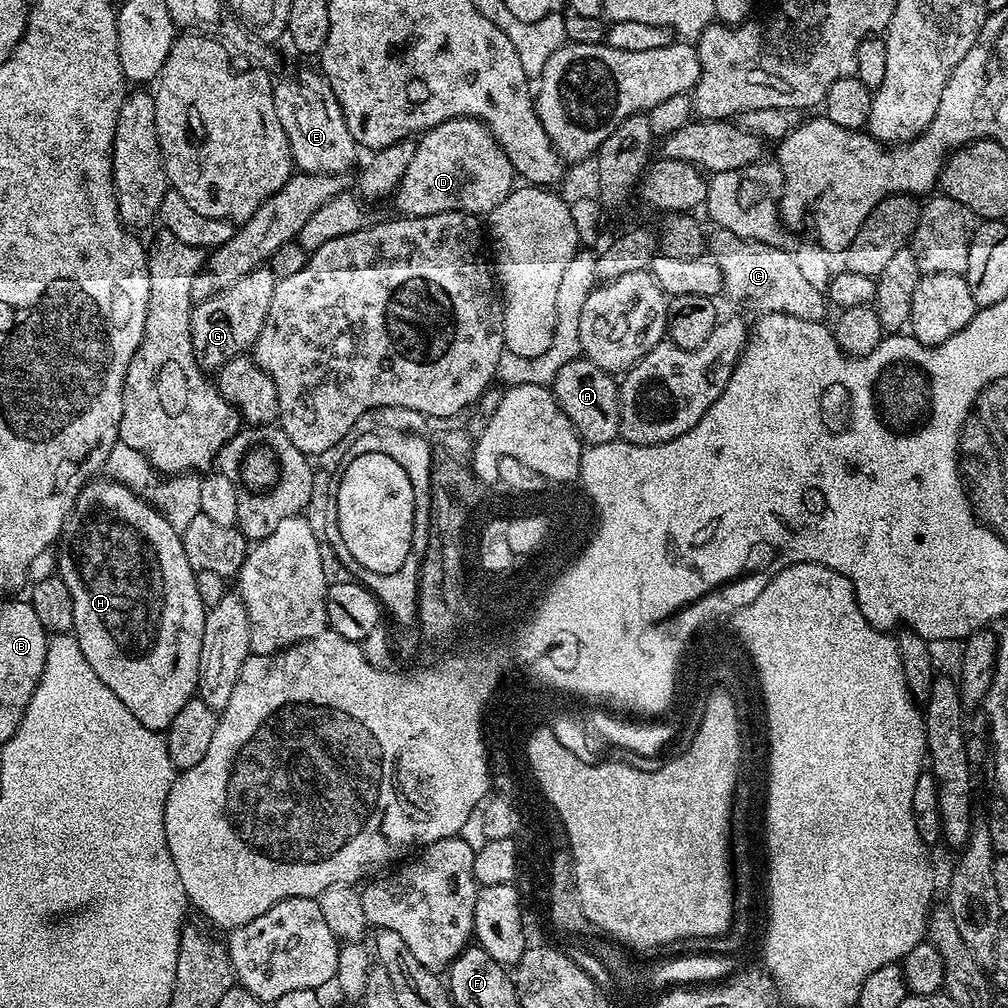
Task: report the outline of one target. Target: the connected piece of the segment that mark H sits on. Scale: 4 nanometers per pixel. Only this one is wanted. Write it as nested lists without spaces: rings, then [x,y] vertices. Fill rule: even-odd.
[[[111,478],[93,479],[85,484],[80,497],[76,500],[74,509],[74,523],[71,525],[70,531],[67,533],[66,539],[63,541],[64,549],[58,552],[58,574],[66,582],[66,586],[70,590],[70,598],[74,598],[74,626],[72,632],[75,635],[78,646],[82,646],[82,654],[86,654],[86,662],[90,662],[94,674],[98,674],[98,678],[102,678],[102,682],[106,682],[106,686],[110,686],[110,690],[114,690],[114,694],[118,694],[118,702],[122,702],[122,706],[126,706],[126,710],[130,710],[130,714],[134,714],[134,718],[138,718],[138,722],[142,722],[142,726],[146,726],[150,730],[163,733],[174,722],[174,718],[178,718],[178,710],[182,710],[182,706],[186,706],[186,702],[193,699],[197,695],[196,687],[198,686],[198,674],[200,673],[200,655],[202,654],[202,630],[204,629],[204,618],[206,615],[206,603],[200,597],[200,588],[196,585],[198,580],[197,573],[193,572],[190,562],[186,562],[186,550],[182,550],[182,542],[180,541],[180,533],[174,530],[174,526],[170,526],[170,522],[166,522],[166,518],[162,518],[160,512],[156,512],[149,504],[144,501],[143,496],[138,496],[131,492],[126,485],[118,483]]]

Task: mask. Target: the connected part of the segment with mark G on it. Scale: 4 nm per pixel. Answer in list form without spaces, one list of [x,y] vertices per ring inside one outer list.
[[[261,266],[238,278],[238,282],[221,287],[217,296],[195,305],[192,310],[190,334],[194,354],[201,368],[218,370],[236,356],[247,353],[256,343],[270,310],[270,298],[274,295],[277,278],[271,268]]]

